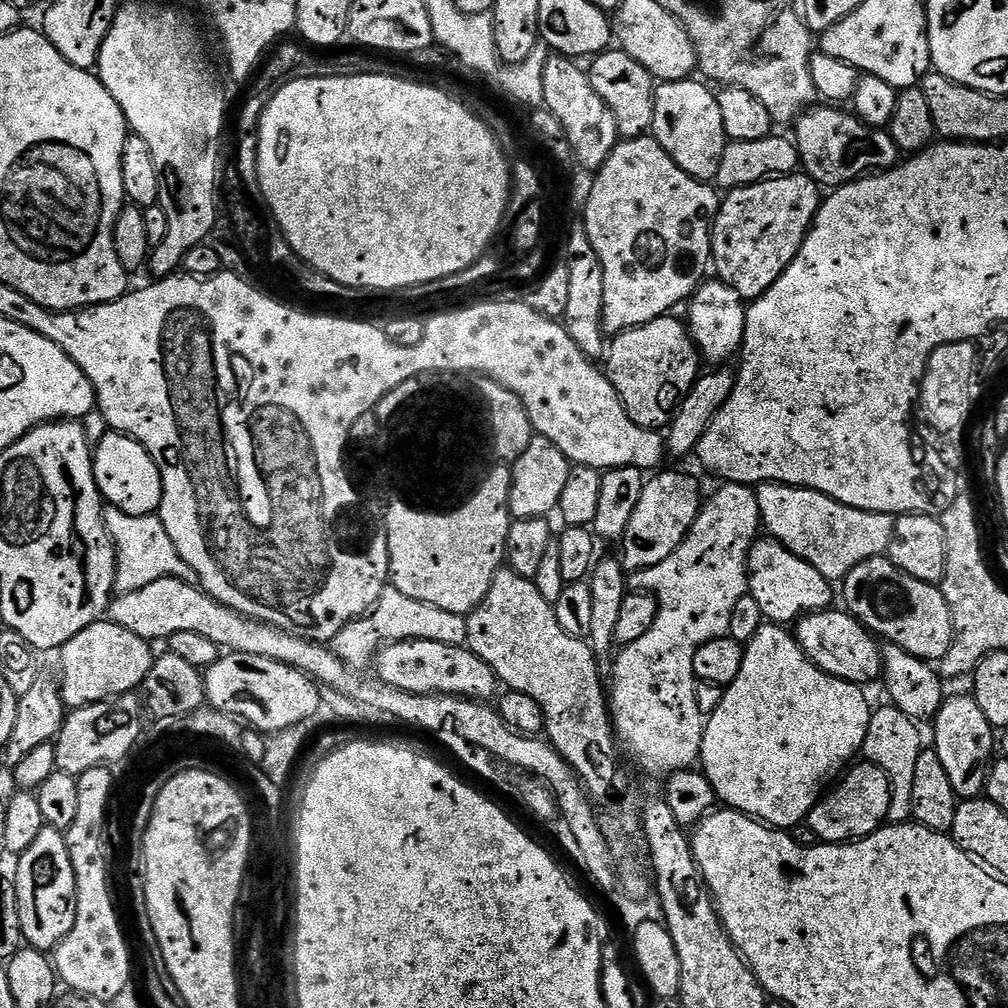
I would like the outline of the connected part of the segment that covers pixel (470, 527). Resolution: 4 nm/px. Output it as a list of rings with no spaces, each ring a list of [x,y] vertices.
[[[512,472],[490,474],[488,488],[483,488],[480,496],[467,504],[464,512],[456,516],[424,516],[409,512],[410,506],[401,502],[392,506],[386,517],[386,530],[389,534],[388,553],[390,554],[391,587],[402,590],[406,598],[418,598],[418,602],[430,602],[430,606],[439,606],[441,610],[450,610],[450,614],[467,616],[486,598],[506,560],[506,542],[513,522],[513,514],[508,509],[512,493]]]

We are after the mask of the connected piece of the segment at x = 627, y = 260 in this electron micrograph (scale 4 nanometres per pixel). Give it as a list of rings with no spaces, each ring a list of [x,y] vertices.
[[[651,135],[633,136],[624,138],[616,145],[616,149],[606,158],[606,162],[600,167],[599,172],[595,173],[591,181],[589,190],[589,201],[586,202],[582,219],[585,224],[586,234],[593,244],[594,250],[600,259],[602,275],[605,278],[605,294],[602,297],[601,322],[605,333],[619,334],[625,332],[627,328],[637,328],[646,322],[654,322],[659,316],[669,315],[680,303],[691,301],[693,294],[701,284],[705,283],[707,272],[710,272],[712,264],[712,221],[716,219],[722,203],[721,197],[716,197],[717,189],[711,183],[703,180],[696,180],[690,174],[683,172],[670,158],[670,154],[655,140]]]

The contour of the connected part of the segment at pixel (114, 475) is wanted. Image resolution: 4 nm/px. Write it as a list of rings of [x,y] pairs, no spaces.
[[[109,431],[107,435],[108,460],[97,459],[94,464],[96,485],[101,497],[111,507],[113,504],[117,513],[125,516],[151,516],[159,513],[162,502],[162,474],[154,458],[133,436],[113,431]]]

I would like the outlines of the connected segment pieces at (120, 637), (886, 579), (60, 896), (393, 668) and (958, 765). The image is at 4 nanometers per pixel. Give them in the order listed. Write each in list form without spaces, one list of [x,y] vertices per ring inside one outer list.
[[[101,618],[86,626],[70,642],[59,649],[60,668],[64,677],[60,680],[60,696],[65,709],[85,708],[87,704],[99,704],[114,696],[135,693],[150,674],[154,659],[153,645],[138,634]]]
[[[887,555],[875,556],[850,570],[850,574],[842,582],[844,588],[844,600],[847,611],[855,616],[869,632],[875,634],[881,641],[889,644],[897,644],[902,650],[906,650],[911,656],[917,656],[919,660],[939,662],[950,650],[954,629],[952,615],[946,606],[946,598],[940,593],[935,583],[927,580],[919,580],[910,574],[903,572],[901,568],[895,568]]]
[[[45,827],[30,850],[19,853],[14,871],[20,935],[27,947],[51,953],[60,941],[74,930],[76,921],[76,879],[70,862],[65,833]]]
[[[393,640],[377,651],[375,668],[375,679],[423,696],[467,696],[469,700],[488,702],[497,695],[496,672],[467,646],[455,648],[433,640]]]
[[[952,696],[945,699],[944,705],[940,707],[940,712],[934,717],[936,724],[936,744],[934,751],[938,754],[938,759],[942,761],[942,766],[946,770],[946,775],[950,778],[950,786],[954,786],[954,794],[960,800],[975,800],[984,796],[984,787],[988,781],[988,771],[992,769],[994,755],[992,751],[996,748],[996,740],[992,723],[982,714],[978,702],[971,696]]]

